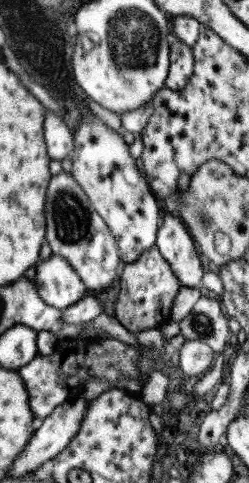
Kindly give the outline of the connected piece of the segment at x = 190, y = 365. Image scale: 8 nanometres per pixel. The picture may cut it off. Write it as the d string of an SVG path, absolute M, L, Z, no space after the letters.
M184 340L178 352L178 367L186 377L205 374L215 362L216 354L201 340Z

